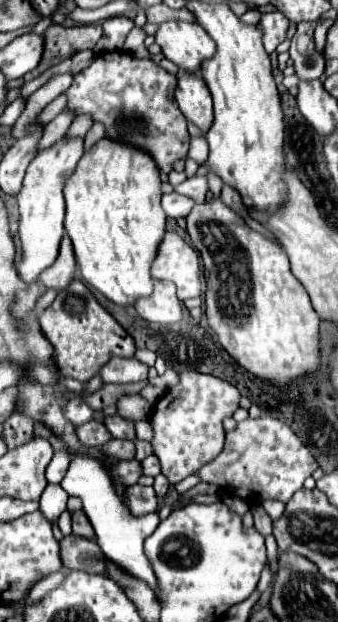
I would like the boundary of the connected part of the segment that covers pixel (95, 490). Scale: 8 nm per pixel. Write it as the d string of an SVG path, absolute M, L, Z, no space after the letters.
M72 455L70 457L68 473L60 481L60 487L68 495L78 497L82 501L82 511L86 513L86 517L92 523L92 527L96 531L96 543L100 545L100 549L104 551L104 555L112 563L116 563L122 571L126 571L128 575L132 575L132 577L148 583L150 589L156 593L156 599L160 603L162 601L160 599L160 585L158 585L154 569L150 565L150 559L144 553L144 541L146 541L146 537L160 523L158 513L146 513L146 515L134 515L134 513L130 513L130 509L118 497L118 491L114 487L112 477L108 475L106 465L102 463L102 459L96 459L96 457Z

